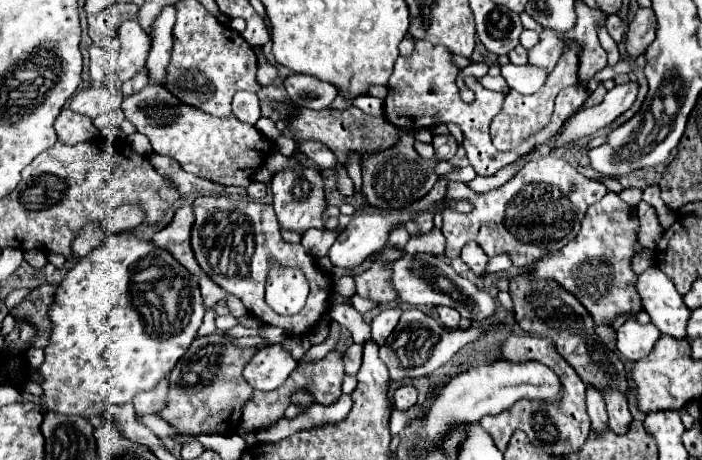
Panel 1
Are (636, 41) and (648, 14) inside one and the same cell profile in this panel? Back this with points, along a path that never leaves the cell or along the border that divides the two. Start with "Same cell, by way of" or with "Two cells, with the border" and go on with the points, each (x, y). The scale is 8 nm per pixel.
Same cell, by way of (642, 28)

